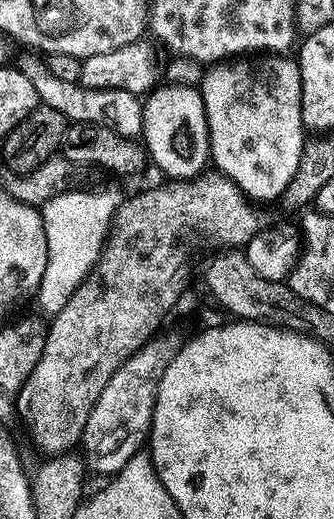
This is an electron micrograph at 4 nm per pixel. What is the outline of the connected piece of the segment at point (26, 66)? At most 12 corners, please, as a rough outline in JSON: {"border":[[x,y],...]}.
{"border":[[27,54],[17,66],[44,105],[68,122],[143,135],[143,100],[123,88],[84,88]]}

